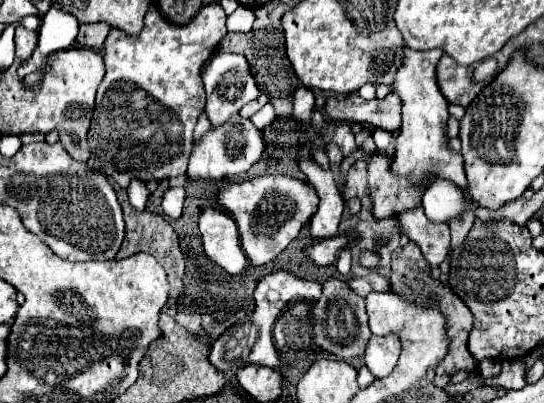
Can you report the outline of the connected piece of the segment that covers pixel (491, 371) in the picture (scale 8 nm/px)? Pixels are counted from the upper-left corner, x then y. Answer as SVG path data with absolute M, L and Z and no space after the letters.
M484 360L484 362L480 362L480 374L484 376L484 378L496 378L498 374L500 374L500 362L494 362L494 360Z

